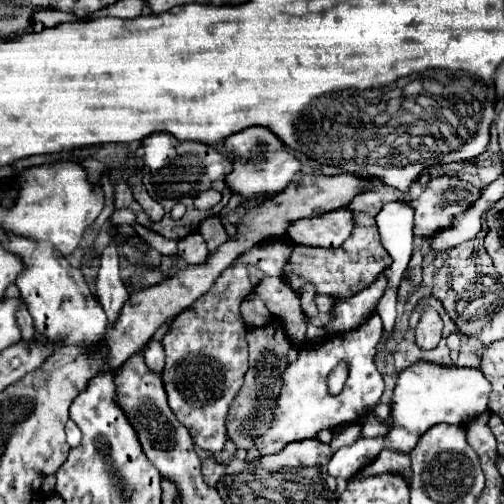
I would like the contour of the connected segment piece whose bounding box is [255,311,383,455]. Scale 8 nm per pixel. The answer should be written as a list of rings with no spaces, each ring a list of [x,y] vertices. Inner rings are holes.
[[[375,311],[363,325],[359,325],[359,329],[339,333],[319,343],[309,343],[307,347],[299,349],[297,361],[289,363],[283,371],[283,387],[277,397],[277,407],[273,409],[273,419],[269,423],[269,429],[255,439],[255,449],[261,455],[277,453],[287,443],[317,439],[317,433],[321,429],[337,429],[341,425],[363,419],[379,403],[379,397],[383,393],[383,377],[373,363],[381,337],[383,321]],[[339,361],[349,363],[349,377],[343,391],[333,397],[327,393],[327,375]]]

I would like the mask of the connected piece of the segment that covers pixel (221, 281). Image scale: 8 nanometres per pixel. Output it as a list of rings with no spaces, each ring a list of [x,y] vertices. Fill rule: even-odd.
[[[233,263],[233,267],[227,267],[203,297],[173,319],[167,335],[163,337],[167,353],[163,383],[169,407],[189,429],[195,445],[213,455],[223,449],[227,439],[225,417],[247,371],[247,329],[243,325],[239,305],[251,291],[253,285],[249,281],[247,265]]]

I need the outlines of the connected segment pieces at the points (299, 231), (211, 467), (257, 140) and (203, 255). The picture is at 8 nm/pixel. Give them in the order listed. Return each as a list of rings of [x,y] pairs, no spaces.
[[[343,207],[311,219],[299,219],[287,227],[287,237],[305,247],[339,247],[353,231],[351,213]]]
[[[209,457],[209,459],[205,459],[201,465],[203,465],[203,469],[201,469],[201,473],[203,473],[203,481],[205,481],[207,485],[215,487],[215,483],[217,483],[217,481],[219,481],[219,477],[223,475],[225,467],[223,467],[223,465],[219,465],[219,463],[215,463],[211,457]]]
[[[249,127],[241,133],[227,137],[225,147],[233,153],[233,173],[227,177],[227,185],[241,195],[281,193],[293,175],[299,171],[299,161],[285,149],[283,141],[265,127]]]
[[[191,235],[179,241],[179,255],[185,263],[201,263],[207,259],[207,245],[201,235]]]

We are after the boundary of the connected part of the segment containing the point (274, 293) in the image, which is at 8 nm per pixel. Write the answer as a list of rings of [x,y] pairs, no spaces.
[[[263,277],[263,281],[255,287],[255,293],[267,309],[283,321],[285,333],[291,337],[293,343],[303,343],[307,333],[307,317],[301,309],[299,295],[293,289],[287,289],[281,277]]]

